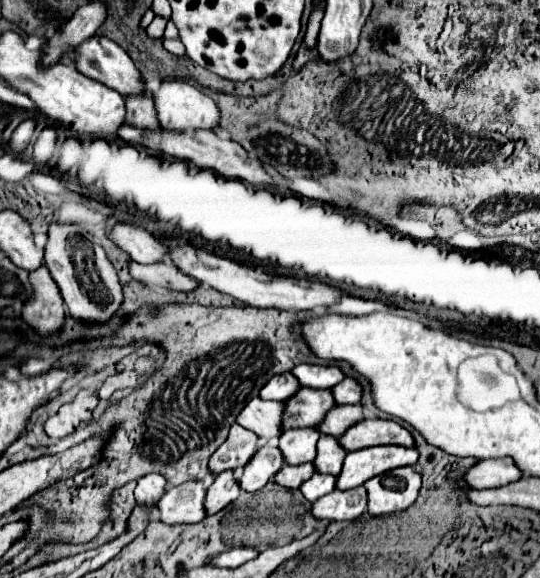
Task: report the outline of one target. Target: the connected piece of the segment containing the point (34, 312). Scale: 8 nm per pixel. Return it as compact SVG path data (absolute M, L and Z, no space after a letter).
M40 267L30 273L30 283L34 289L34 295L22 309L22 317L28 323L28 327L40 335L50 337L64 329L64 301L60 297L58 285L50 277L46 267Z

